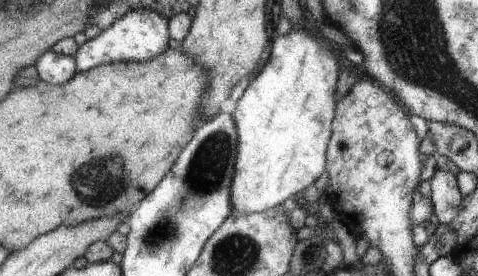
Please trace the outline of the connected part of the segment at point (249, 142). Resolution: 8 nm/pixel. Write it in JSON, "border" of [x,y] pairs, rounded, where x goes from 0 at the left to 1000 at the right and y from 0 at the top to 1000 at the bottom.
{"border":[[[632,109],[626,112],[611,112],[605,127],[590,130],[582,123],[577,138],[573,138],[571,156],[565,163],[565,188],[561,203],[556,207],[556,228],[552,236],[552,246],[546,246],[546,257],[529,283],[523,286],[521,308],[515,319],[508,348],[496,366],[494,373],[494,395],[490,399],[487,420],[492,424],[492,446],[494,446],[494,464],[498,467],[500,482],[500,529],[498,529],[498,547],[496,547],[496,565],[492,572],[492,638],[490,638],[490,659],[483,667],[483,739],[487,746],[487,768],[494,772],[542,772],[548,764],[559,764],[561,757],[573,754],[575,746],[590,743],[590,736],[596,725],[603,725],[603,717],[611,717],[617,710],[621,696],[636,692],[638,681],[644,681],[649,667],[661,656],[661,645],[678,623],[678,594],[684,594],[682,587],[682,529],[686,529],[686,500],[692,500],[695,486],[695,457],[699,457],[699,391],[707,384],[707,370],[701,351],[701,333],[703,333],[703,304],[707,304],[707,275],[711,275],[711,261],[707,261],[707,225],[703,225],[703,210],[699,207],[697,196],[697,174],[692,181],[688,178],[688,159],[686,159],[686,178],[678,178],[674,170],[667,170],[667,130],[655,127],[649,109],[638,109],[640,116],[634,116]]]}

